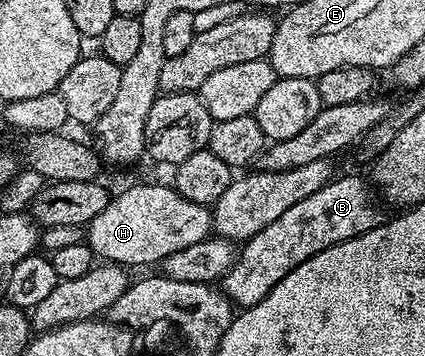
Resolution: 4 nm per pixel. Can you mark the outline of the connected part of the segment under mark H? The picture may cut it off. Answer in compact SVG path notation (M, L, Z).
M139 183L136 187L127 187L123 192L118 195L118 193L112 194L109 205L105 205L105 209L101 209L101 213L97 213L97 217L93 217L93 221L88 223L85 228L85 242L87 242L92 249L94 249L96 256L100 260L109 263L118 263L128 269L134 269L134 267L147 267L150 263L154 265L159 265L162 263L163 259L169 257L173 253L177 253L178 250L188 249L189 245L195 245L197 242L201 242L208 238L213 231L213 211L210 206L202 207L197 205L193 201L189 201L185 197L181 197L177 192L175 192L174 186L168 185L167 187L163 183Z

